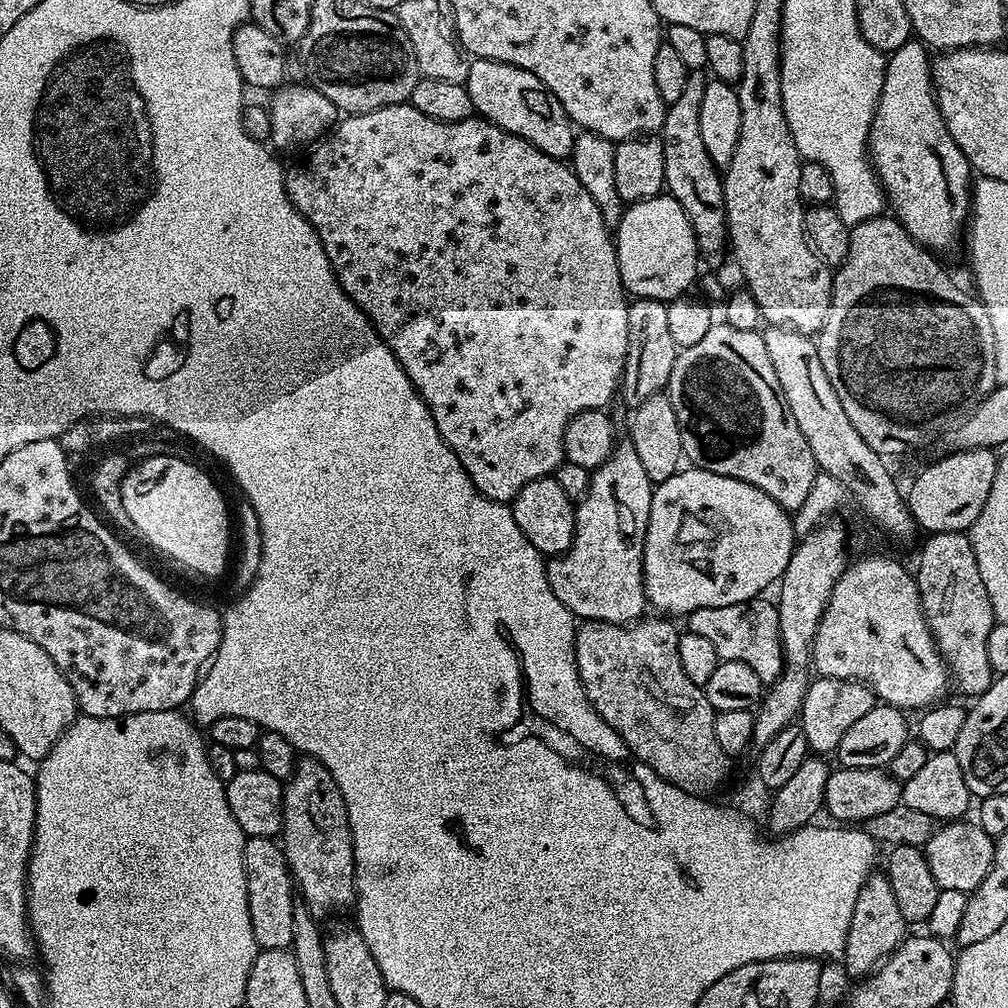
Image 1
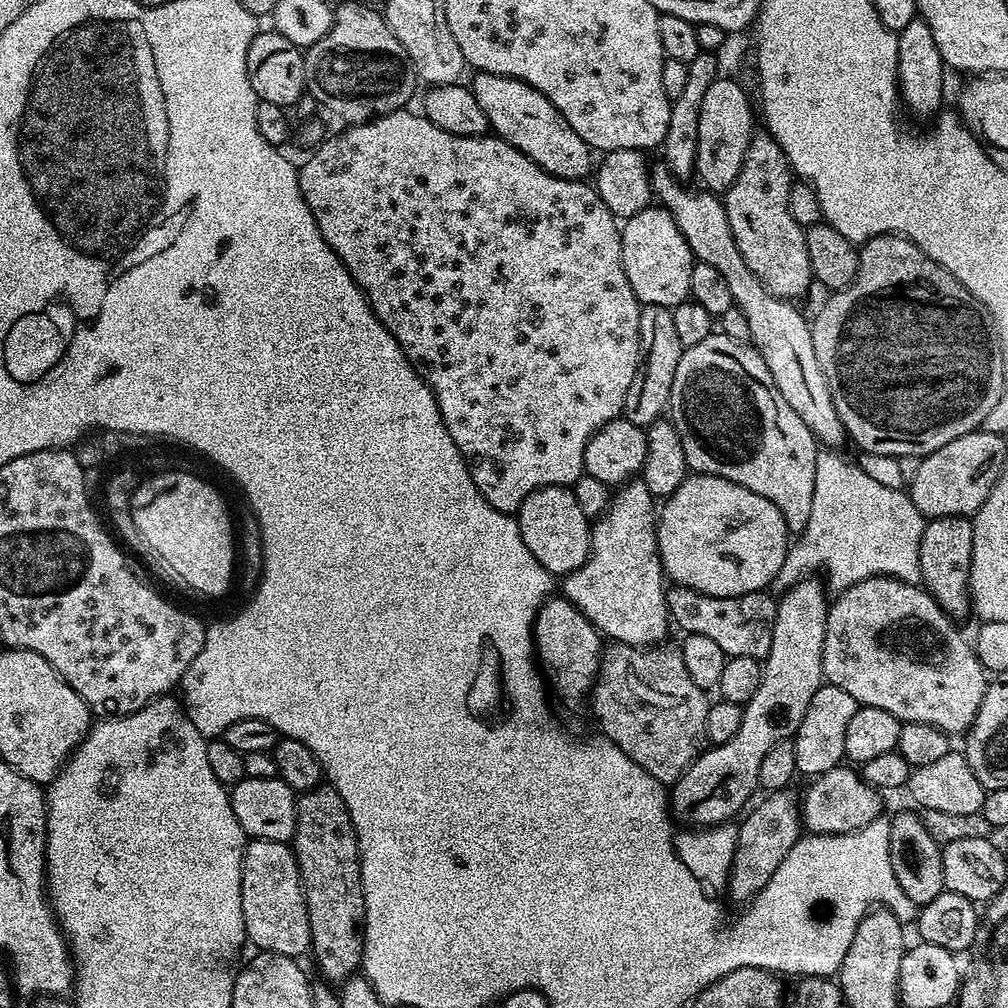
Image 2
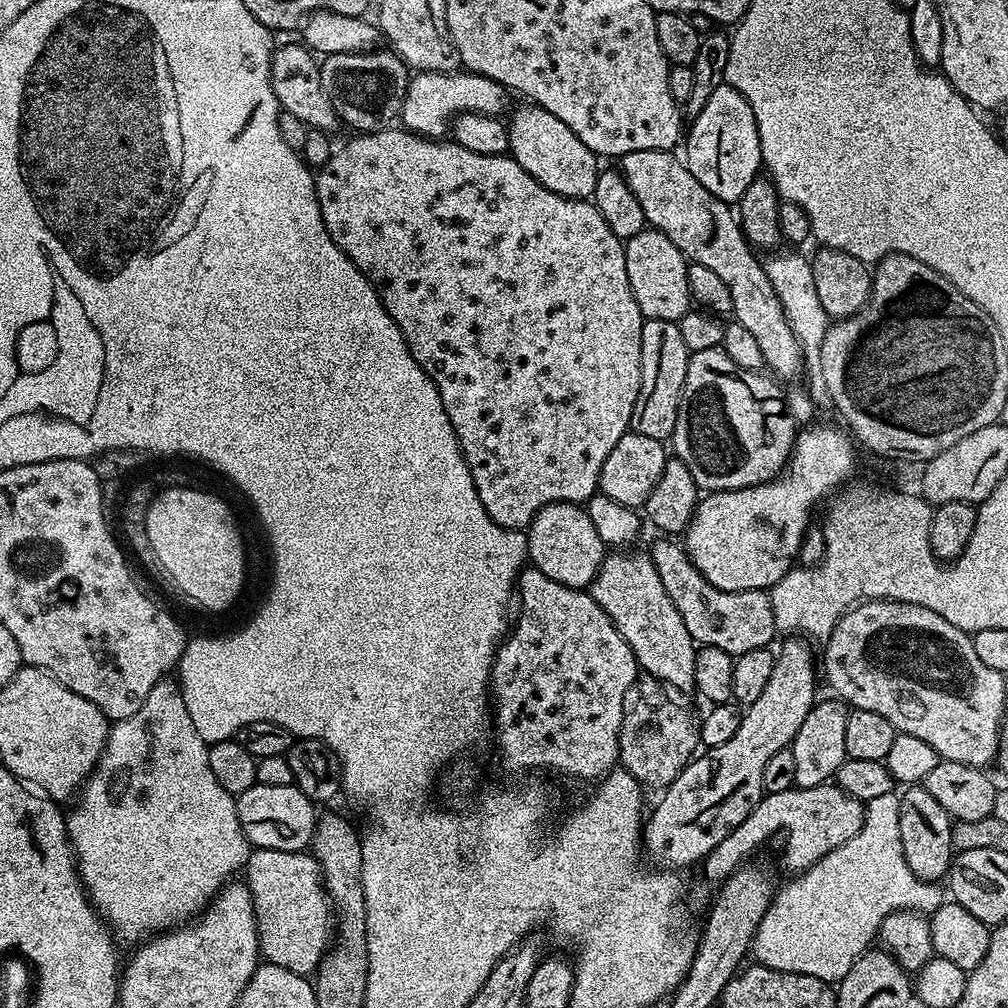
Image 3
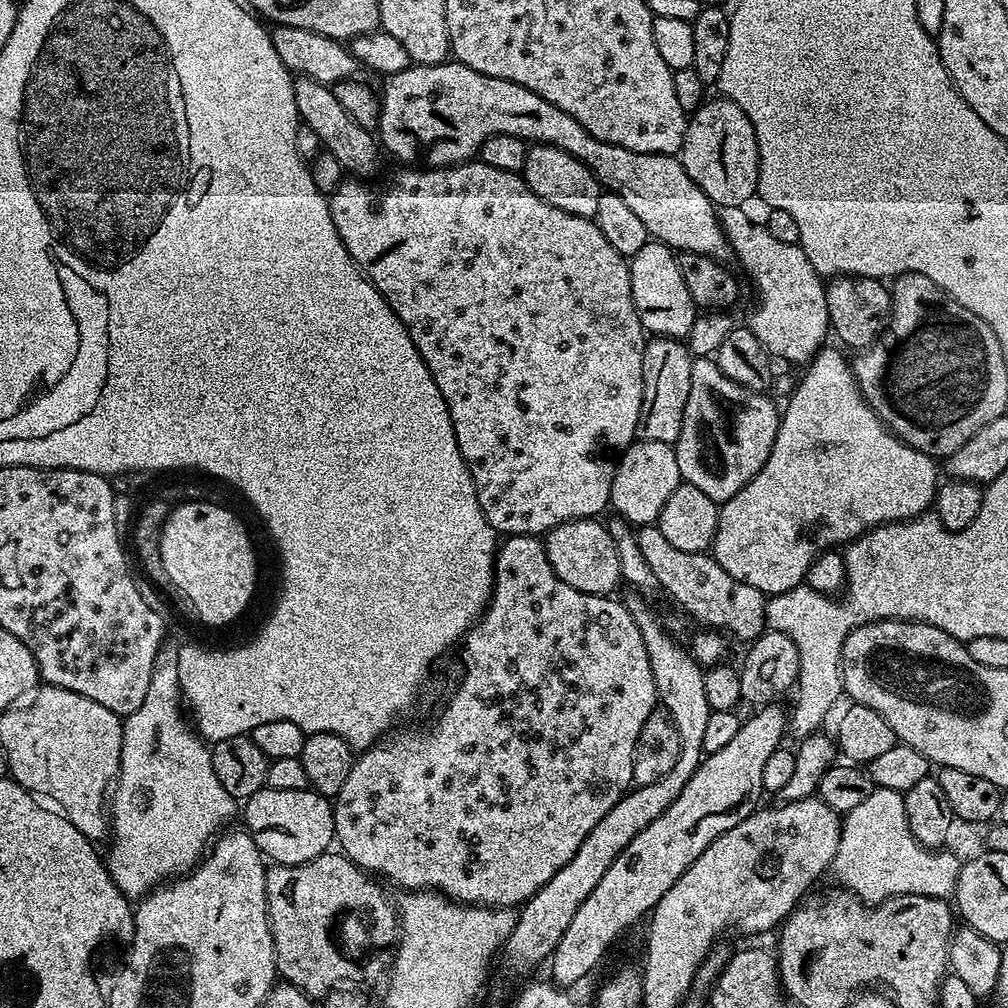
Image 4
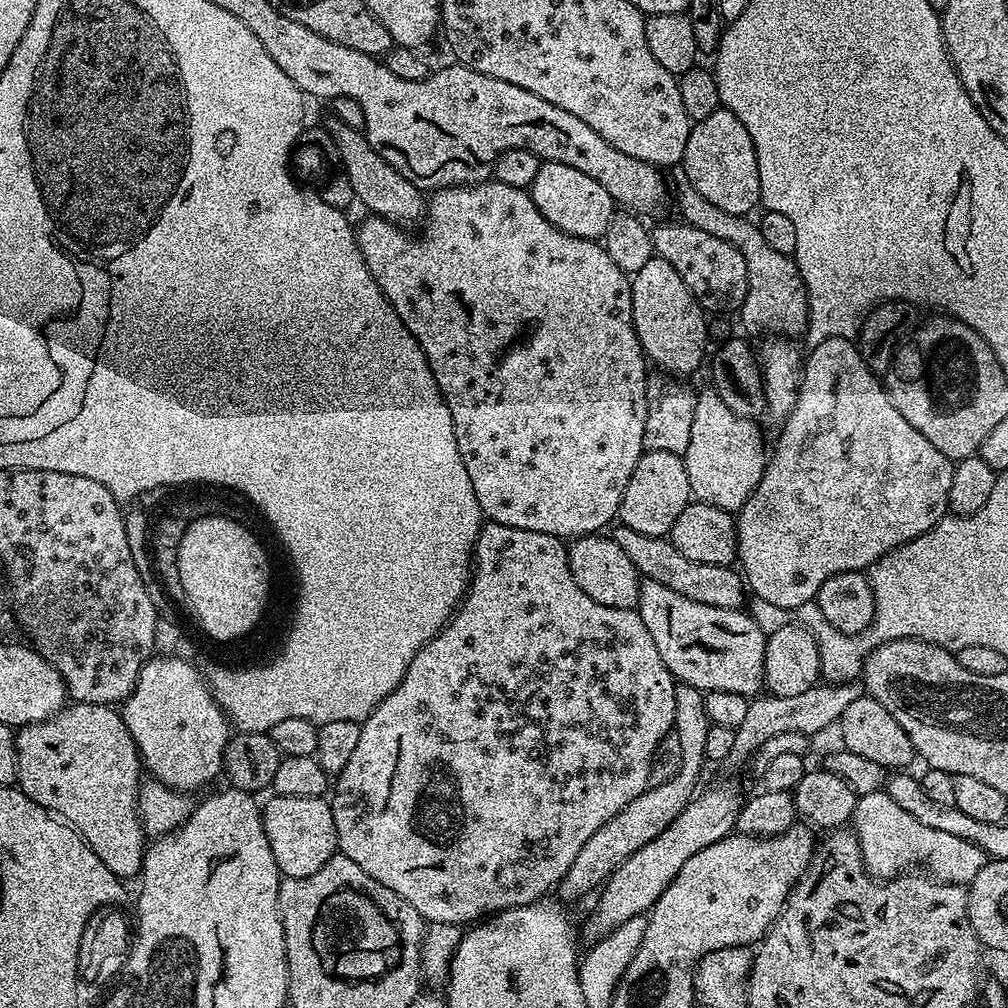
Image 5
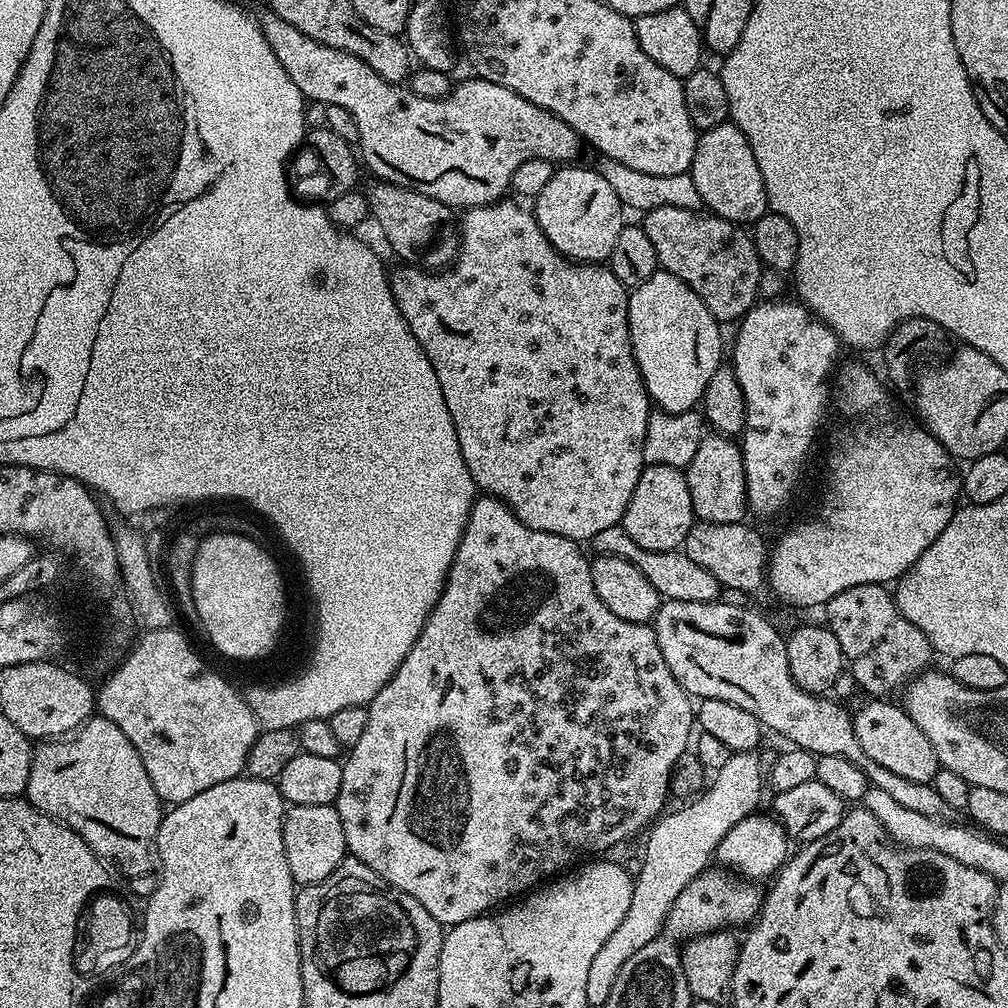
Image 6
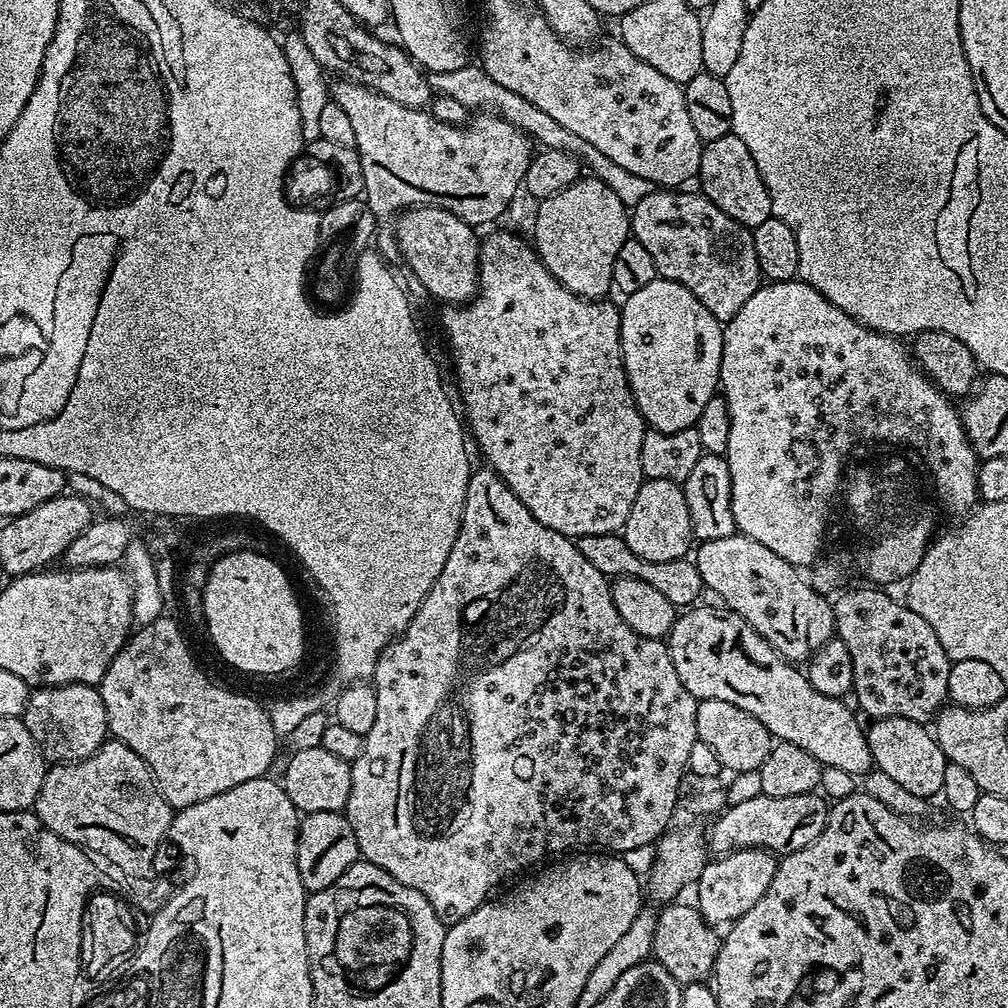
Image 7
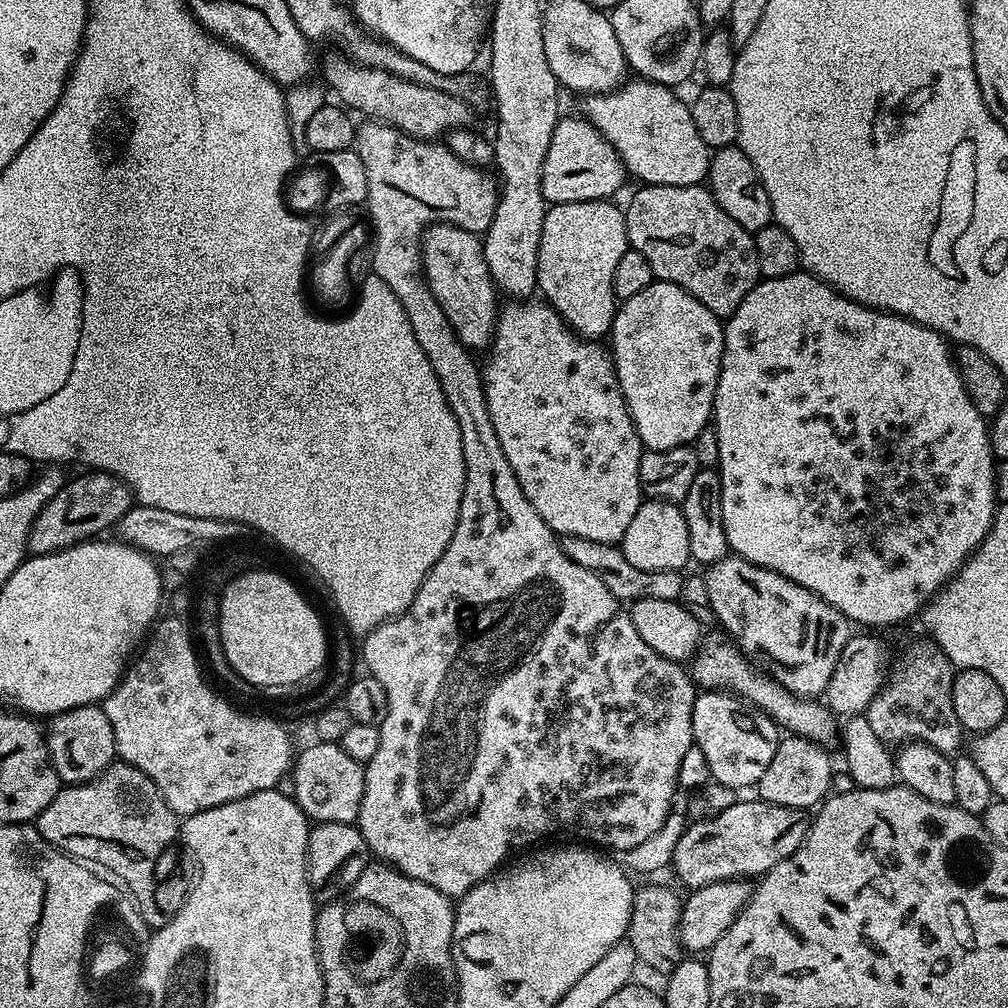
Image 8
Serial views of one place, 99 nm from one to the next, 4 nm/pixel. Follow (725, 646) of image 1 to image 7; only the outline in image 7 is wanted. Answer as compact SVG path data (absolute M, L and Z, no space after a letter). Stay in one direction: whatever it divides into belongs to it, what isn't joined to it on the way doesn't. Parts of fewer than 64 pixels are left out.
M611 532L610 534L586 534L576 540L578 550L599 570L603 576L615 578L617 576L633 576L640 578L642 582L650 582L654 590L662 590L666 598L677 610L687 609L695 605L700 592L705 591L702 578L698 574L695 563L691 559L675 560L674 562L646 562L626 546L623 535Z

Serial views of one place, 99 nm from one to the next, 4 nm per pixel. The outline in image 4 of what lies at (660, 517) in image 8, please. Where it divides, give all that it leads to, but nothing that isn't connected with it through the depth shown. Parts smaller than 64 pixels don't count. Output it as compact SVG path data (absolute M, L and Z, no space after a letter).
M635 439L616 461L614 482L610 486L610 508L619 519L627 520L633 526L652 526L659 521L662 506L666 506L666 498L674 494L681 484L678 458L673 445L666 442L650 442Z

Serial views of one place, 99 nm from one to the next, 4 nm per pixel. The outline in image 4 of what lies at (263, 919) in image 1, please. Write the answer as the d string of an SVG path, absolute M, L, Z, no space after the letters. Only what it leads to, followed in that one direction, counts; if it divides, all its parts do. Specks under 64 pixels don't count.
M336 850L322 853L318 858L301 864L276 864L266 871L266 902L268 903L268 925L272 931L274 954L276 955L276 970L281 981L293 984L298 990L302 990L307 996L323 998L329 992L341 987L345 982L356 982L364 976L364 955L371 944L377 944L380 948L391 949L398 940L398 908L395 903L388 901L388 896L375 884L369 873L355 864L353 860Z

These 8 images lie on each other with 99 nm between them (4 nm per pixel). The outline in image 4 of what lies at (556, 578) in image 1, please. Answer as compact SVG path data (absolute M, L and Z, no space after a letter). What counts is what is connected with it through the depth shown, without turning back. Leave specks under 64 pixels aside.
M632 594L626 603L636 625L642 630L642 642L646 642L646 654L650 654L650 668L654 670L654 682L659 703L672 717L678 734L683 738L680 764L695 766L702 759L699 740L706 731L706 718L710 718L712 707L706 702L706 686L704 685L705 669L698 663L687 647L683 648L670 633L664 629L656 612L643 600L643 595Z

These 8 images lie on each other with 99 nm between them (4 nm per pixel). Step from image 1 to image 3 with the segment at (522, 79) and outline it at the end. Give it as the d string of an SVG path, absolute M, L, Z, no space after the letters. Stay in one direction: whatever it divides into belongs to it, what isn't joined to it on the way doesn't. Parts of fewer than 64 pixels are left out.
M531 102L521 103L521 108L513 107L507 117L508 152L513 160L530 174L546 190L554 190L554 194L562 194L566 198L587 200L592 195L598 174L602 171L598 157L562 122L562 118L554 118L550 110Z

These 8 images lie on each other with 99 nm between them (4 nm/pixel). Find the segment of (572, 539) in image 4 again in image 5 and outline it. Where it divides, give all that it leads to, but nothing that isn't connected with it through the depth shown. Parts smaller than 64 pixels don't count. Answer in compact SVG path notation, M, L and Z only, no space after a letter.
M604 534L581 536L568 544L568 561L574 578L594 602L611 608L635 609L640 603L641 574L616 539L606 537Z

